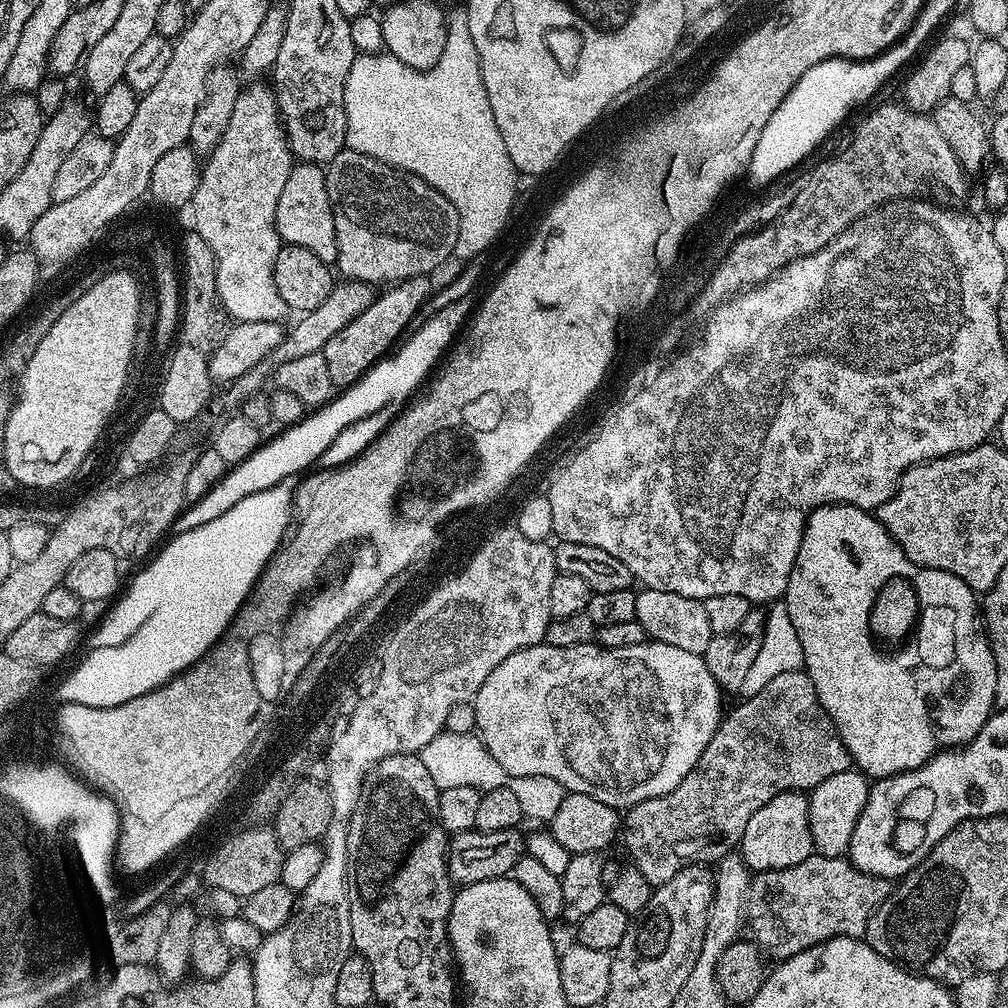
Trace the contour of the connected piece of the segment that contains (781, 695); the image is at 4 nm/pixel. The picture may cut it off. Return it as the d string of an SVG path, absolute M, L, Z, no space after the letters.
M797 670L786 674L778 674L778 678L770 678L770 682L766 682L766 686L762 686L762 690L758 690L758 694L741 699L741 701L741 704L729 716L727 713L721 719L720 725L716 728L714 738L710 738L706 750L702 750L702 758L698 758L698 762L692 767L690 774L686 774L686 778L682 778L682 782L678 782L678 786L674 786L674 790L633 804L631 808L623 813L622 844L624 840L625 846L628 847L629 857L627 856L627 859L639 870L642 878L646 878L646 882L650 882L654 886L670 882L670 878L674 878L674 874L678 874L693 861L703 861L702 858L707 854L708 847L719 836L721 848L719 851L724 854L731 853L739 845L740 835L746 830L746 822L750 822L750 818L754 818L757 810L762 806L766 806L766 802L770 802L770 798L774 798L783 792L807 793L809 790L818 787L822 782L826 782L826 778L849 771L850 757L848 755L848 747L842 742L840 733L836 731L835 724L832 723L831 718L828 716L828 711L820 705L820 699L814 690L814 682L808 677L807 672Z

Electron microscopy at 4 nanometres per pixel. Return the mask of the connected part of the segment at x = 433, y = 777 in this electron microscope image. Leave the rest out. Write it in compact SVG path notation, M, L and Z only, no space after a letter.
M443 731L435 736L424 749L418 753L424 763L429 780L437 789L457 788L466 786L477 790L507 787L514 790L514 798L518 798L518 806L525 817L532 820L544 820L550 822L554 814L558 814L558 806L562 806L562 798L566 789L554 778L545 776L509 776L502 765L497 762L487 748L480 743L475 735L460 735Z

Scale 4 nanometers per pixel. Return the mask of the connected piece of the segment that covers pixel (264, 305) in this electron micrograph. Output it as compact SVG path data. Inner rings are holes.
M252 82L252 84L241 91L240 97L234 102L234 110L230 114L230 122L226 122L226 132L222 134L222 138L218 142L218 146L212 151L212 155L207 157L206 163L203 165L200 173L200 184L196 188L196 193L192 195L190 211L196 219L194 231L210 246L213 251L214 258L217 264L217 282L214 287L215 295L218 297L218 304L227 315L232 315L233 321L248 323L248 322L276 322L283 321L284 315L289 315L290 310L286 306L286 302L282 302L282 298L278 294L278 290L274 286L274 262L278 258L278 250L282 246L282 241L278 230L276 229L276 211L278 210L278 198L282 194L282 186L286 186L286 178L290 174L294 157L291 150L288 148L288 135L284 133L284 126L280 118L280 111L276 105L275 91L267 83Z

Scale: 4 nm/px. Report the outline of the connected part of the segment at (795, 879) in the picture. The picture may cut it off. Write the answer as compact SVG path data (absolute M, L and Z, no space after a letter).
M813 854L798 862L798 866L753 875L752 884L748 887L748 900L744 904L746 928L752 931L751 939L765 953L773 952L776 958L787 958L802 950L810 950L835 936L863 937L876 907L887 898L889 891L889 881L858 870L844 856Z

